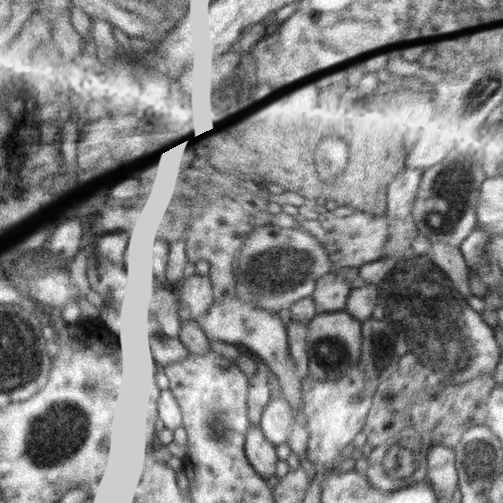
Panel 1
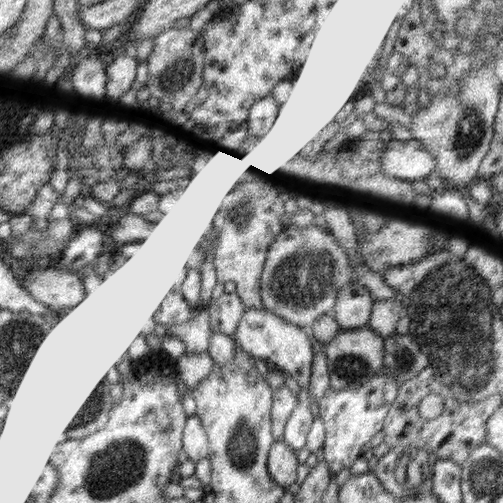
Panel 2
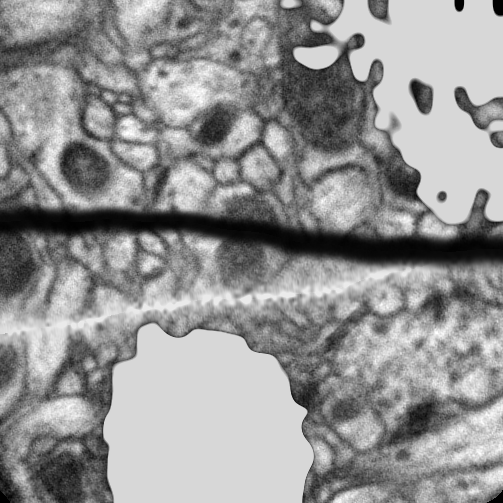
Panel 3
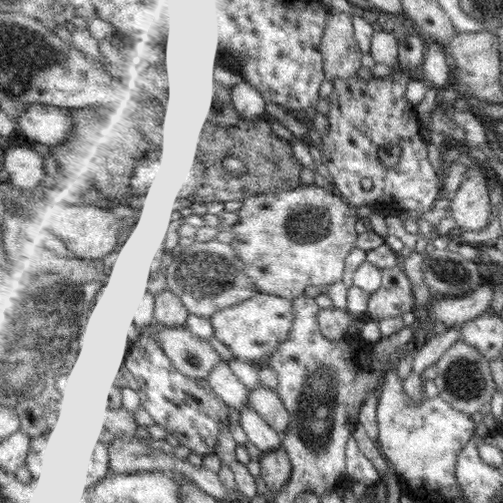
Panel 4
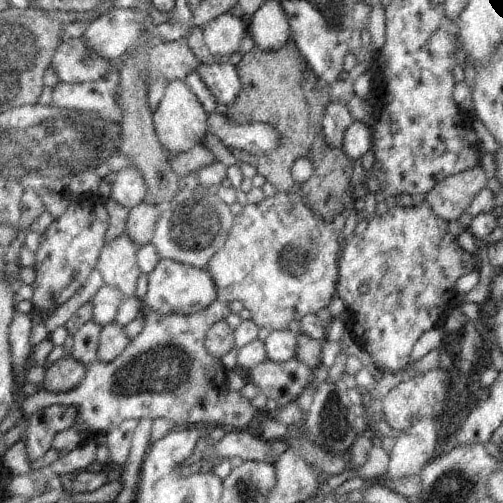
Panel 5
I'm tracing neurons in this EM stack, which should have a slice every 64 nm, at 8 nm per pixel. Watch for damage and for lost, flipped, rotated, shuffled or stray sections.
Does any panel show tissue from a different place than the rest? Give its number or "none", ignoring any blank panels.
none

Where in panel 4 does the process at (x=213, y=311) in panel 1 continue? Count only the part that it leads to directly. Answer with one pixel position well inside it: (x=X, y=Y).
(x=252, y=329)

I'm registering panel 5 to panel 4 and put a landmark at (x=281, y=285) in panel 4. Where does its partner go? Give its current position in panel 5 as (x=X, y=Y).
(x=223, y=283)

